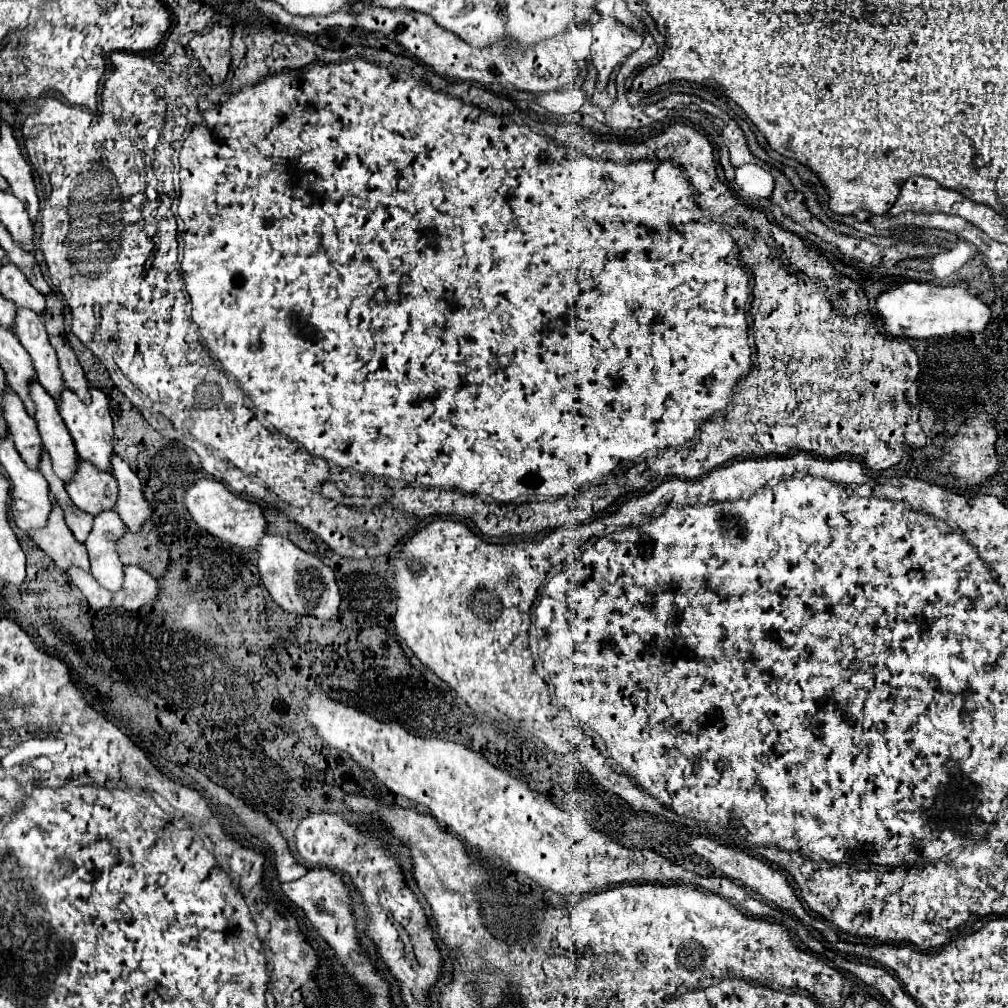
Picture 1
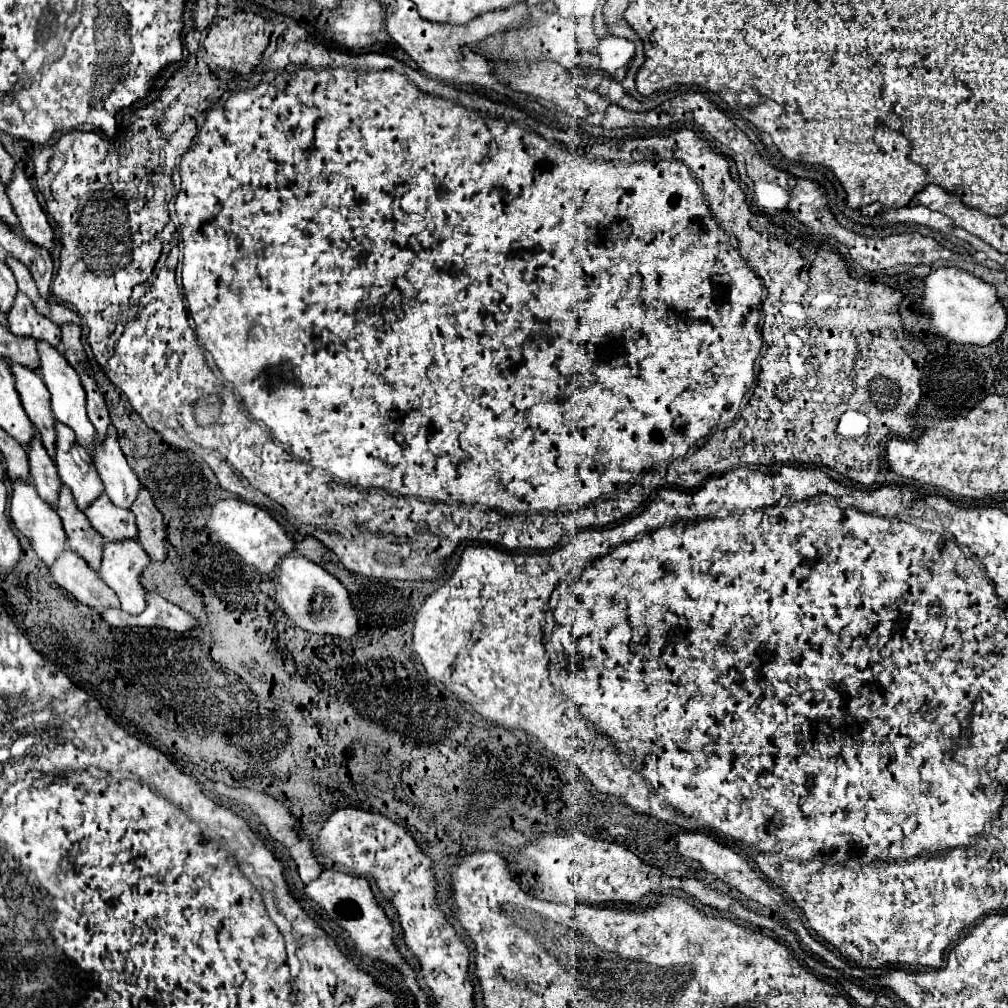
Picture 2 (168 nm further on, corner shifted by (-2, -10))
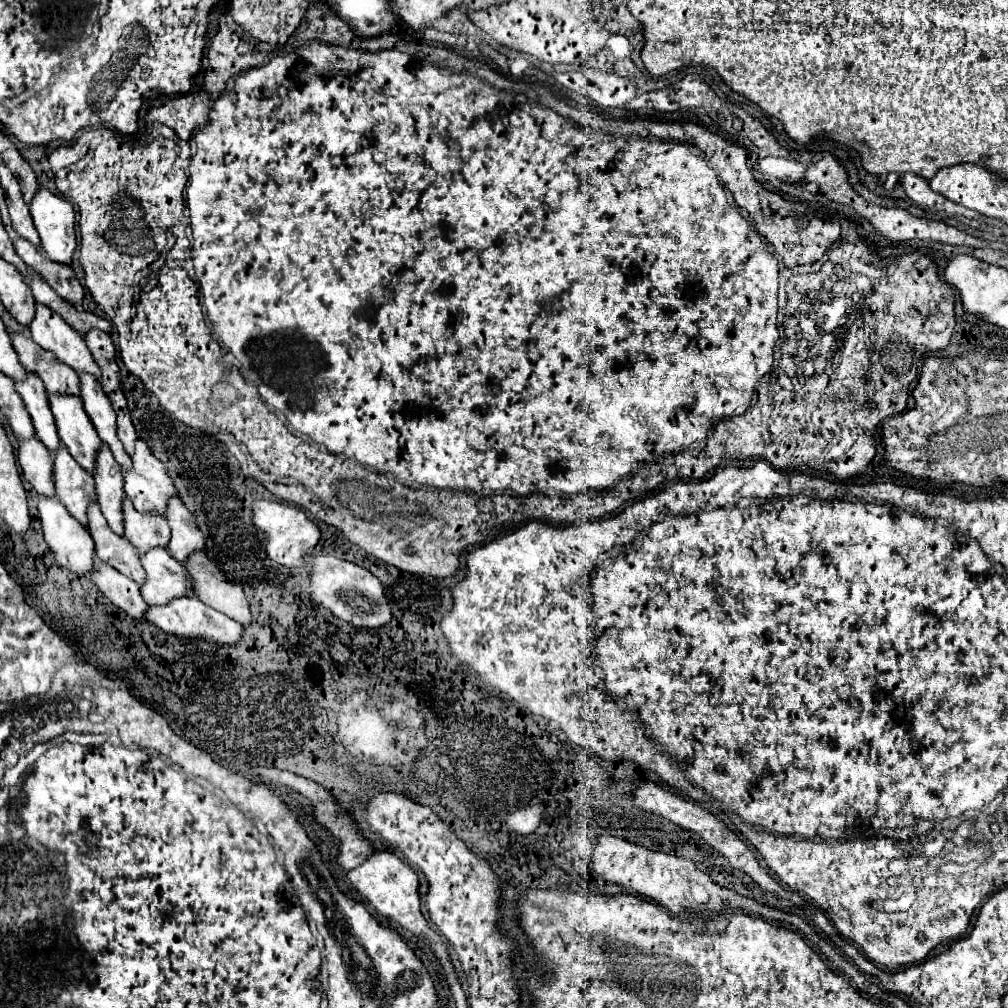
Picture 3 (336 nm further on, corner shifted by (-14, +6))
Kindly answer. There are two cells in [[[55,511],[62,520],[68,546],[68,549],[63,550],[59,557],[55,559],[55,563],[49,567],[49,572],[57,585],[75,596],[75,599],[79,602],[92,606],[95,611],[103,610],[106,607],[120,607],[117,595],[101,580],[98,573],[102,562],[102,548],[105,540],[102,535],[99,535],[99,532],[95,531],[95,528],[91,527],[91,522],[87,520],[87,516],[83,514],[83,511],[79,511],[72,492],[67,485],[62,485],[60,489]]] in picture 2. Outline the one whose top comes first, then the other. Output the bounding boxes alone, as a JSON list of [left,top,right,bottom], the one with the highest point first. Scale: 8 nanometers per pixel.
[[55,485,105,571],[49,549,120,611]]

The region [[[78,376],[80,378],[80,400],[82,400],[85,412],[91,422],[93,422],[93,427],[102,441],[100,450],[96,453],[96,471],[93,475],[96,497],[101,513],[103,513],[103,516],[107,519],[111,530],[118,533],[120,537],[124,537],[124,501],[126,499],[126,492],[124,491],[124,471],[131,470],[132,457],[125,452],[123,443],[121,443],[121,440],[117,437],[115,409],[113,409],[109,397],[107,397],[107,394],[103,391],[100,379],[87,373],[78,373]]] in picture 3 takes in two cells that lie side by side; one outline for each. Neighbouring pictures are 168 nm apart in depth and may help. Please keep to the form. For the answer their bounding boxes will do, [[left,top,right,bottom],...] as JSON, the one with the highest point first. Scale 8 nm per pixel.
[[78,373,132,471],[93,443,124,537]]

